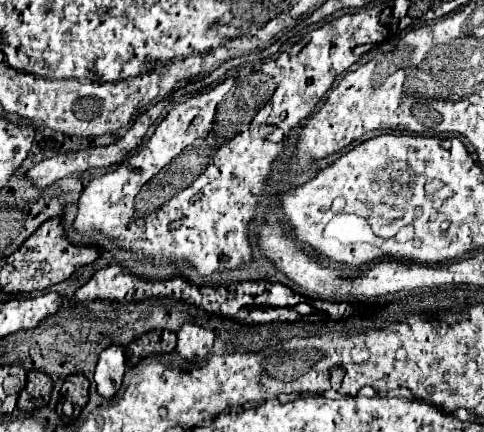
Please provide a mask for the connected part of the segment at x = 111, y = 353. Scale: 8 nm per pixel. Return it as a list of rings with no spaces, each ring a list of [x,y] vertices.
[[[112,344],[108,346],[108,350],[102,350],[96,362],[96,374],[94,374],[98,394],[110,400],[122,386],[124,370],[126,370],[124,348],[120,344]]]

